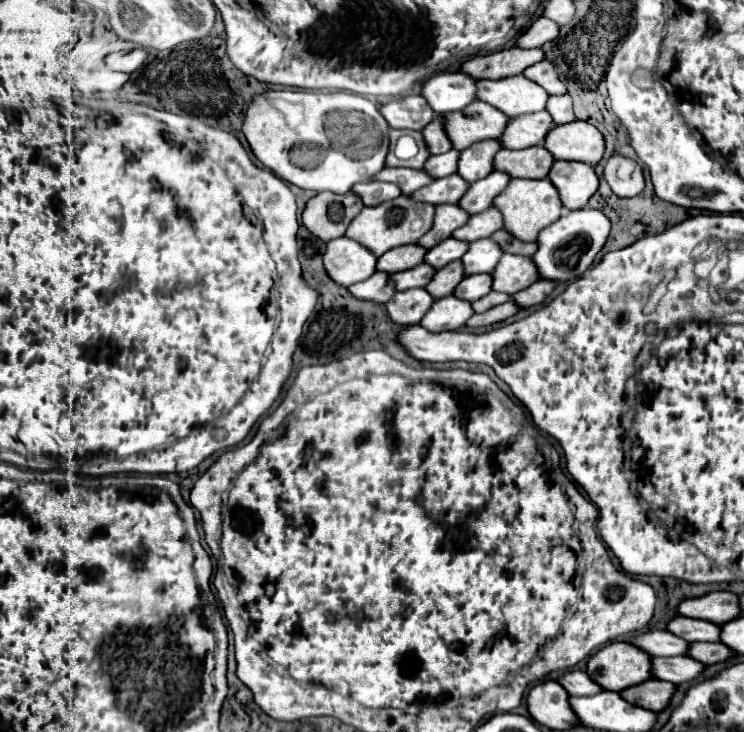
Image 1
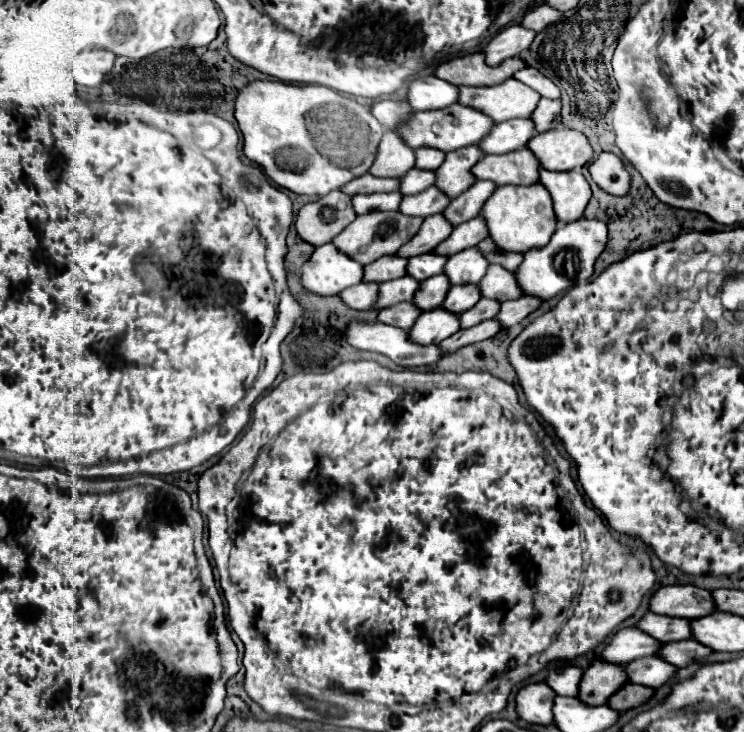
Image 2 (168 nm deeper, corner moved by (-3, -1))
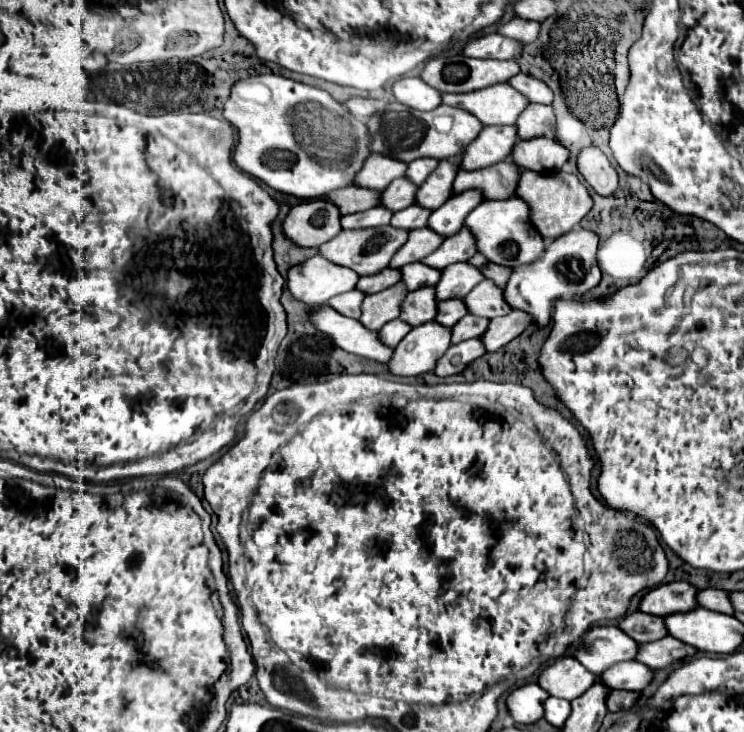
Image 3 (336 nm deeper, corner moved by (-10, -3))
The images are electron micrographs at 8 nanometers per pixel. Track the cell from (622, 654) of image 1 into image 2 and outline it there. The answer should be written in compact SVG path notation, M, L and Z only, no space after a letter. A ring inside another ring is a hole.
M594 660L582 680L580 680L580 700L584 700L586 704L606 704L608 698L620 690L620 686L624 686L628 682L628 674L622 668L622 664L614 664L608 660Z

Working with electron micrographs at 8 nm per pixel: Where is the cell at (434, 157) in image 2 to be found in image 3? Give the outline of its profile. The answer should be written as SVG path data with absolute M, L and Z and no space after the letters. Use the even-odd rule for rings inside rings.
M417 158L407 164L405 178L409 182L413 182L415 186L421 186L423 178L427 178L427 174L431 174L431 170L435 170L437 164L439 164L439 160L435 160L435 158Z

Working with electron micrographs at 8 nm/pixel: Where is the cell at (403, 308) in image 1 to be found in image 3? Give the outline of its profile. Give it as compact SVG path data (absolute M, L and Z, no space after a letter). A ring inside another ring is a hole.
M391 320L391 322L387 322L387 326L383 326L383 330L379 330L379 340L381 340L385 346L395 348L395 346L407 336L409 330L411 330L411 326L407 326L405 322Z

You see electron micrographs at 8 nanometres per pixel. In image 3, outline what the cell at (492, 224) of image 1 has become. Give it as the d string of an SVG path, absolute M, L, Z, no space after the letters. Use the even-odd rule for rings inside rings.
M461 228L457 234L443 240L443 244L429 256L421 260L421 264L427 264L435 270L443 270L449 264L455 262L467 262L475 254L475 242L471 238L471 232L467 228Z

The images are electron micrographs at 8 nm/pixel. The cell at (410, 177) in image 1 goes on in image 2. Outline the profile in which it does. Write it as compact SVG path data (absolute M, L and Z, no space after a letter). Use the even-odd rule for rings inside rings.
M364 174L352 184L346 184L342 192L354 196L354 194L372 194L372 192L398 192L400 190L400 180L398 178L378 178L372 174Z

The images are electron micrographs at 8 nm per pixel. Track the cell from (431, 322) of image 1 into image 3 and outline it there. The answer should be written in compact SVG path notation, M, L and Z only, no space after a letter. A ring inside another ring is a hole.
M427 322L413 328L393 350L391 360L387 362L389 372L401 378L421 376L433 372L437 360L451 346L451 328L441 328L437 322Z

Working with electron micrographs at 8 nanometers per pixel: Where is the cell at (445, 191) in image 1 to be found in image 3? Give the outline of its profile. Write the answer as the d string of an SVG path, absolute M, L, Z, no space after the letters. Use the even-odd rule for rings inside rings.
M409 206L405 210L399 210L393 214L391 218L391 226L393 228L401 228L401 230L415 230L415 228L425 228L427 226L427 218L429 218L429 210L423 210L421 206Z

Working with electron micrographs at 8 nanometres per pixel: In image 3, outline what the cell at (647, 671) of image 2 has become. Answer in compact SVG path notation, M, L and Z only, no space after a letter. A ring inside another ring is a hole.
M629 660L629 662L619 662L613 664L611 668L607 668L597 680L611 688L611 690L631 690L631 692L641 692L649 680L653 678L651 668L643 666L641 662Z

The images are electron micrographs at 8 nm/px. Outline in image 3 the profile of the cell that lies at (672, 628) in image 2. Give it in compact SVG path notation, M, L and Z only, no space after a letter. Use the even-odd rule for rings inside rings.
M643 612L627 614L617 624L617 628L621 628L627 636L631 636L639 644L653 642L653 640L661 640L663 636L667 636L667 630L663 626L663 618L649 616L649 614L643 614Z

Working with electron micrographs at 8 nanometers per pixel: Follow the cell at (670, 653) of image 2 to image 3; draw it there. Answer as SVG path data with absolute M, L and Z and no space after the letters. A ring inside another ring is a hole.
M665 636L661 640L655 640L655 642L647 642L647 644L639 644L639 650L637 650L637 656L635 660L649 666L651 670L657 670L657 668L667 668L673 664L673 650L685 650L689 656L693 656L697 650L671 638L671 636Z

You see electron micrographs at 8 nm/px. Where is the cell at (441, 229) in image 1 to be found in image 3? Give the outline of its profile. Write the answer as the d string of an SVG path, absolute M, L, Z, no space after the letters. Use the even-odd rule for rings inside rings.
M429 228L423 230L411 230L407 242L395 252L395 256L389 262L389 268L401 268L411 262L419 262L427 254L435 252L437 246L443 242L443 236L435 234Z

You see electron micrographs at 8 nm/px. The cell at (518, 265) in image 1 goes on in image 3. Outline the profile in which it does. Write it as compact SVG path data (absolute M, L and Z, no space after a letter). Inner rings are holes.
M483 280L463 298L467 312L481 318L497 318L511 312L507 302L503 302L503 290L497 288L491 280Z

